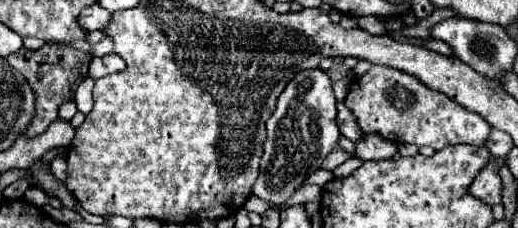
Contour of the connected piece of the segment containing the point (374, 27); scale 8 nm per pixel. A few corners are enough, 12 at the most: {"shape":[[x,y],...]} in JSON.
{"shape":[[357,18],[359,28],[369,34],[385,35],[387,30],[378,18]]}

